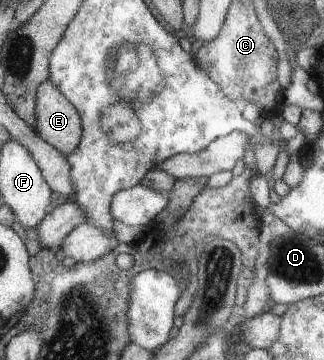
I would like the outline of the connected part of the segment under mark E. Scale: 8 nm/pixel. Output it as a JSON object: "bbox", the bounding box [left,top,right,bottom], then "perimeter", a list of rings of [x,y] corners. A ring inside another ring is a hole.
{"bbox":[36,80,82,156],"perimeter":[[[53,80],[41,85],[36,128],[49,144],[62,150],[65,156],[73,153],[81,141],[82,117]]]}

